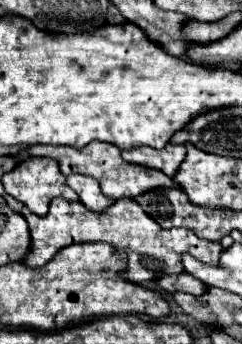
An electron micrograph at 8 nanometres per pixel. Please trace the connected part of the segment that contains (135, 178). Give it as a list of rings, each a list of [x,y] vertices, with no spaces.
[[[88,143],[84,149],[74,149],[74,147],[54,147],[54,145],[34,145],[30,147],[30,155],[32,157],[52,157],[58,161],[60,165],[60,171],[68,177],[68,175],[74,175],[74,173],[80,173],[80,175],[88,175],[88,177],[94,177],[102,191],[118,201],[118,199],[134,199],[142,193],[148,193],[156,187],[172,187],[176,189],[178,183],[164,175],[162,171],[158,169],[150,169],[150,167],[142,167],[142,165],[134,165],[134,163],[128,163],[122,159],[120,155],[120,149],[110,145],[110,143]]]

